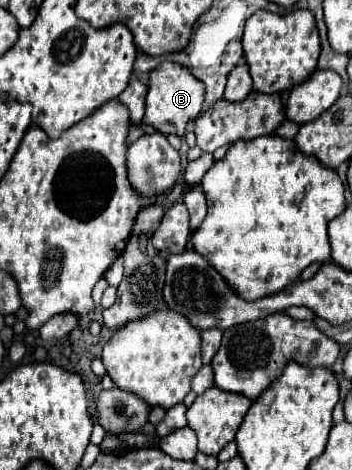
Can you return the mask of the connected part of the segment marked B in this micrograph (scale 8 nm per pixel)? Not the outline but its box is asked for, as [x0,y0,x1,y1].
[143,62,203,136]

